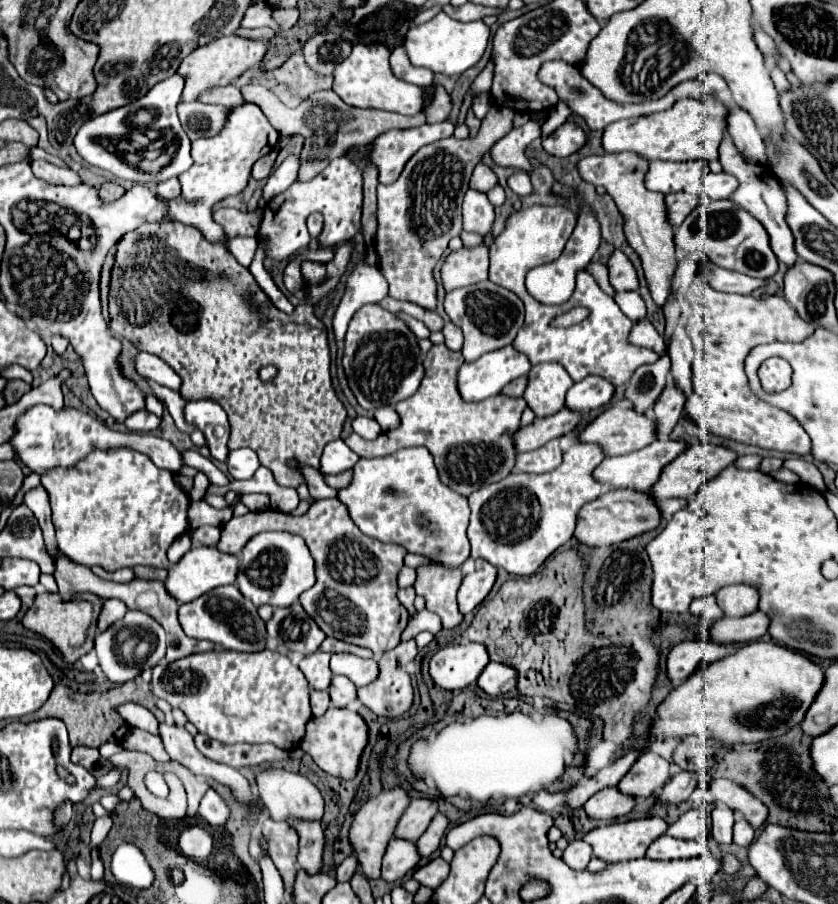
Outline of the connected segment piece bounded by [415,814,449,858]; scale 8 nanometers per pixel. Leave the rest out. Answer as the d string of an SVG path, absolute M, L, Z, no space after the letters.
M437 814L433 820L431 820L431 824L429 824L429 828L423 832L423 836L415 842L415 846L417 846L417 852L419 852L419 856L421 858L429 858L437 848L439 848L439 842L441 842L441 838L443 838L443 834L445 834L445 828L447 828L447 818L443 816L443 814Z

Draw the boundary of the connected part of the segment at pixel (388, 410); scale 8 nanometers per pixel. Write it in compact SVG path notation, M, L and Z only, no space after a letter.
M381 406L381 408L375 410L375 420L379 422L379 426L383 430L391 430L391 428L397 428L399 414L395 412L393 406Z

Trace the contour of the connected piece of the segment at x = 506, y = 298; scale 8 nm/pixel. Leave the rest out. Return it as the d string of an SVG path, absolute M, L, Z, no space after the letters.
M489 280L449 292L445 296L443 306L445 306L445 312L451 318L451 322L463 330L465 342L463 342L461 354L463 354L465 362L473 362L481 354L509 346L515 340L515 336L523 324L521 300L511 290L501 288Z

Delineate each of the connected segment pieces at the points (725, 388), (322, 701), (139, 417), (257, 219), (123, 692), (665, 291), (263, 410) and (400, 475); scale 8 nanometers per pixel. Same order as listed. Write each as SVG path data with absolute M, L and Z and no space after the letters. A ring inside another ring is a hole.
M701 272L689 288L688 300L692 313L686 331L695 350L693 360L693 384L695 392L687 398L683 416L693 418L701 428L725 436L743 444L755 444L767 450L779 450L785 454L807 456L811 454L811 440L807 432L783 410L769 406L751 394L747 376L743 372L743 360L757 344L769 342L801 342L813 334L815 326L805 322L789 302L781 296L753 298L741 294L725 294L705 284L705 272Z
M311 690L311 710L313 716L321 716L325 714L325 710L331 706L329 694L327 692L319 692L319 690Z
M137 410L129 416L129 420L125 420L125 426L133 432L151 432L159 426L159 418L147 410Z
M219 208L213 210L213 220L223 226L225 236L233 238L233 236L255 236L261 223L261 216L257 212Z
M139 676L137 680L131 680L129 684L121 684L113 690L107 690L107 692L93 692L89 694L89 700L87 704L79 702L79 700L87 698L87 694L79 696L79 694L73 694L67 686L55 686L49 700L45 702L45 708L39 708L37 712L31 714L31 720L41 720L41 718L61 718L65 724L67 724L67 730L69 730L69 740L71 740L71 746L93 746L93 748L99 748L101 744L105 742L121 742L123 736L127 734L129 730L129 724L121 718L121 714L115 710L115 706L121 706L121 704L127 704L127 702L135 702L135 704L141 704L145 706L147 710L151 710L155 714L155 718L159 722L163 722L163 712L155 706L155 700L153 700L153 692L151 692L151 684L143 682L143 678Z
M629 152L613 154L613 156L607 156L607 154L587 156L587 158L579 160L577 170L585 182L589 182L593 186L603 186L617 202L617 208L625 216L627 240L643 262L643 270L645 270L645 278L649 282L651 296L659 306L663 306L671 292L669 284L671 284L671 274L677 266L677 260L675 260L673 230L669 228L669 224L665 224L663 196L659 192L649 192L643 184L643 176L647 172L647 160L639 160L639 156L633 156Z
M177 220L159 224L145 222L137 230L123 234L115 244L115 262L109 284L109 326L115 334L133 342L141 352L151 352L165 360L181 376L181 396L185 400L213 398L221 404L229 414L229 450L243 446L255 450L259 462L273 472L279 486L297 488L303 480L285 462L295 458L319 468L323 446L339 438L347 418L347 412L331 386L327 330L315 316L314 309L318 300L334 290L347 271L354 248L354 243L349 240L337 250L333 260L326 265L327 277L311 285L307 302L296 306L289 315L269 304L269 298L257 288L251 272L237 264L223 242L209 244L199 228ZM265 364L279 368L277 378L267 384L259 380L259 368Z
M403 448L393 452L391 456L381 458L361 458L353 466L353 478L349 486L337 492L337 498L347 506L351 520L361 528L363 534L379 538L381 542L393 542L407 548L413 554L421 554L443 568L459 568L469 558L469 540L467 540L467 524L469 524L469 504L467 498L457 496L445 484L441 484L433 456L427 448Z

